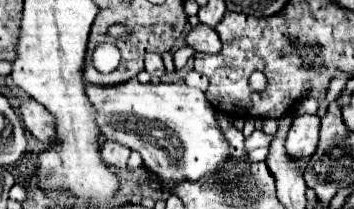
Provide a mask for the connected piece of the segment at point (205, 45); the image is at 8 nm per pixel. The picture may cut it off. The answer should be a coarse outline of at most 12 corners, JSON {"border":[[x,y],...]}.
{"border":[[205,23],[193,27],[185,41],[195,51],[219,53],[217,31]]}

